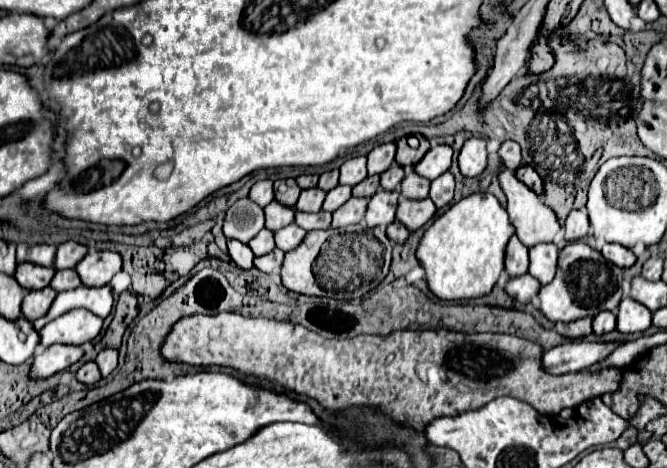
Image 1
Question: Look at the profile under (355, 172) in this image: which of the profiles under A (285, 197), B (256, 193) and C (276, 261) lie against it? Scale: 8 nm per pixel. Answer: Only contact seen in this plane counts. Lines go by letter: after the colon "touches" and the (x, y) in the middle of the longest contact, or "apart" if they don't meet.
A: apart
B: apart
C: apart

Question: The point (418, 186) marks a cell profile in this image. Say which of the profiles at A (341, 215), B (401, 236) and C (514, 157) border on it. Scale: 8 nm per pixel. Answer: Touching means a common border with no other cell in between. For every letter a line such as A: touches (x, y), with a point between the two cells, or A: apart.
A: apart
B: apart
C: apart

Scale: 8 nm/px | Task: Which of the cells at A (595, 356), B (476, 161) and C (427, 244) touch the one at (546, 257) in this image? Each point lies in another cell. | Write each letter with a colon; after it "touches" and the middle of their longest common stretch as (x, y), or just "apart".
A: apart
B: apart
C: apart

